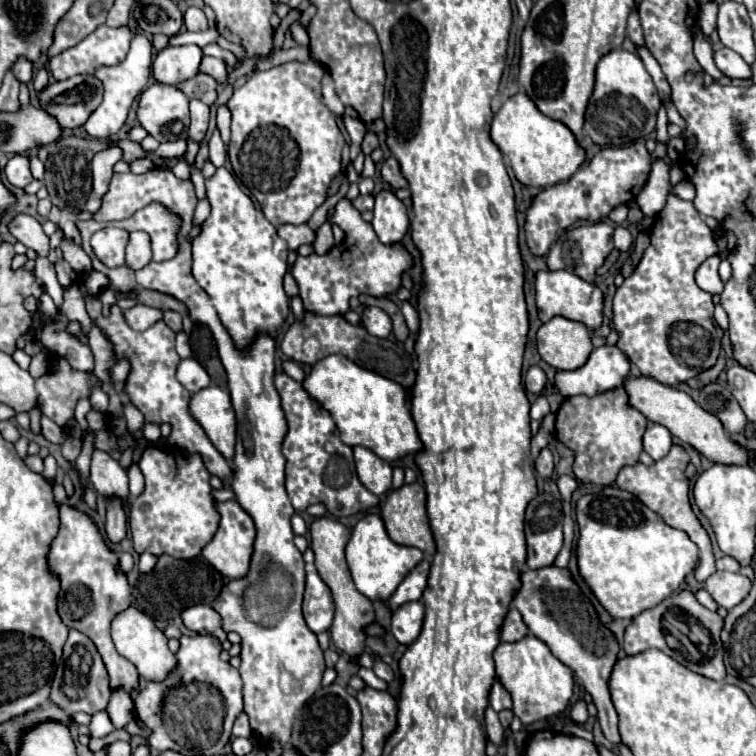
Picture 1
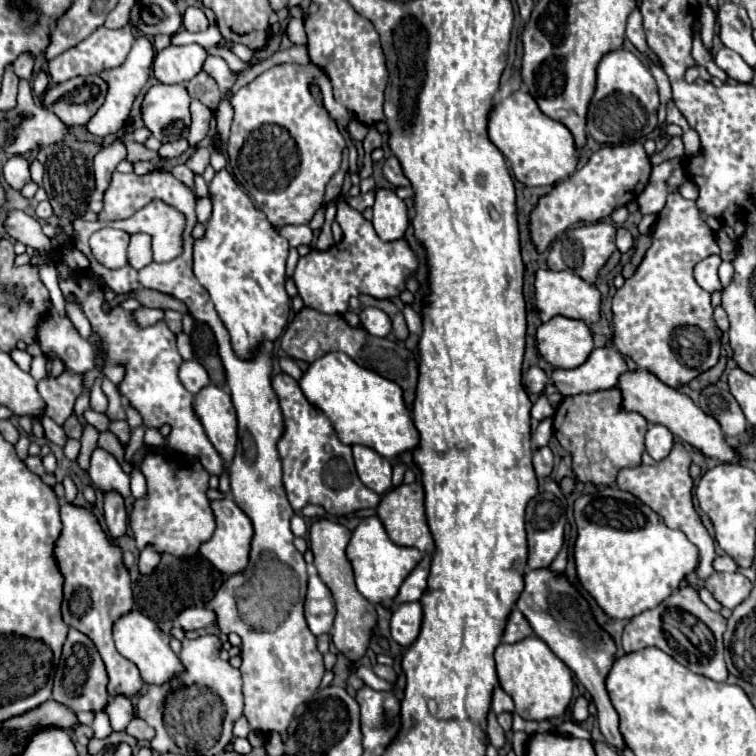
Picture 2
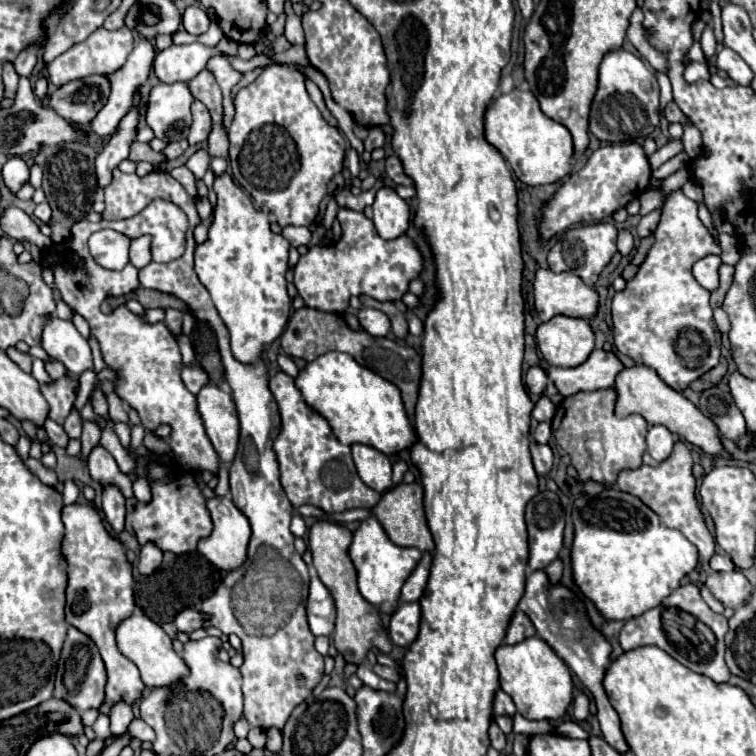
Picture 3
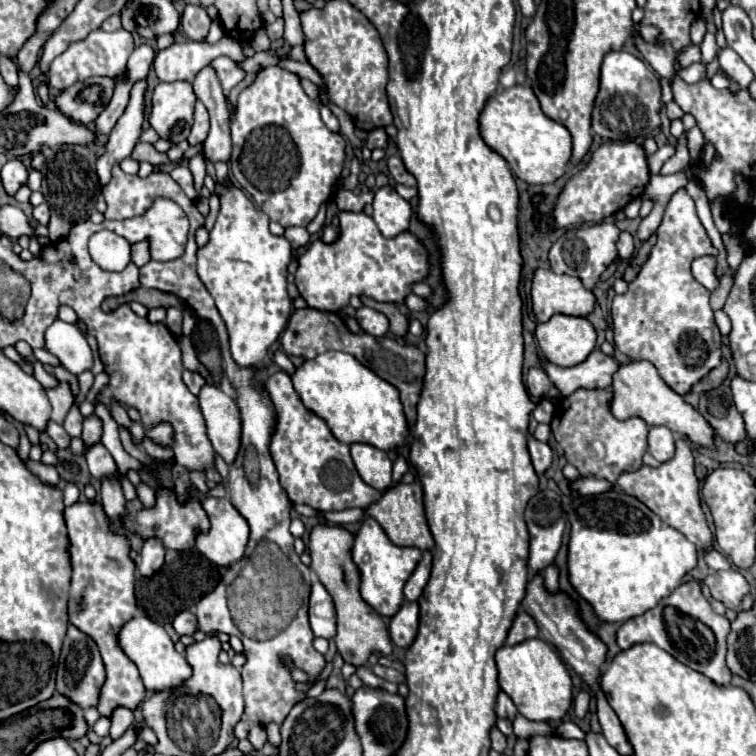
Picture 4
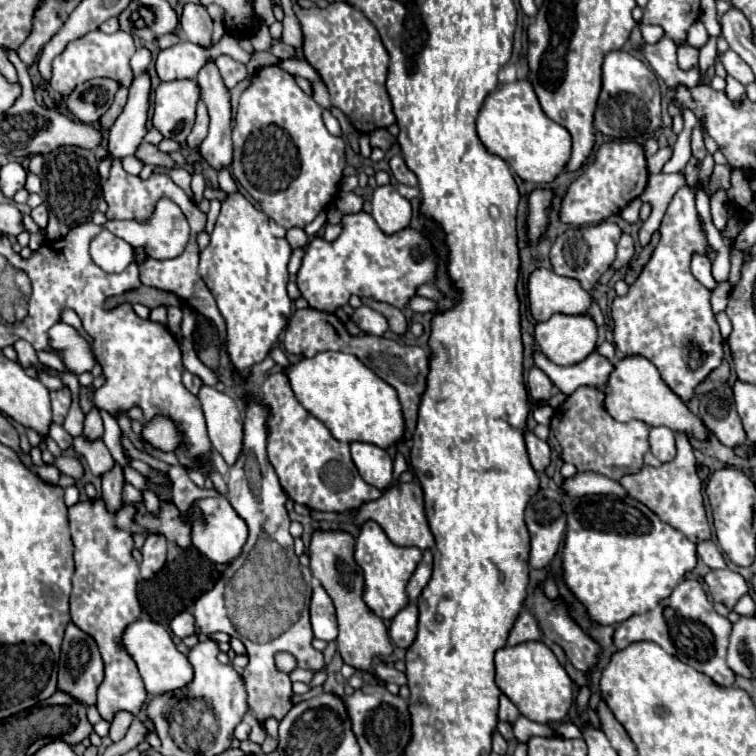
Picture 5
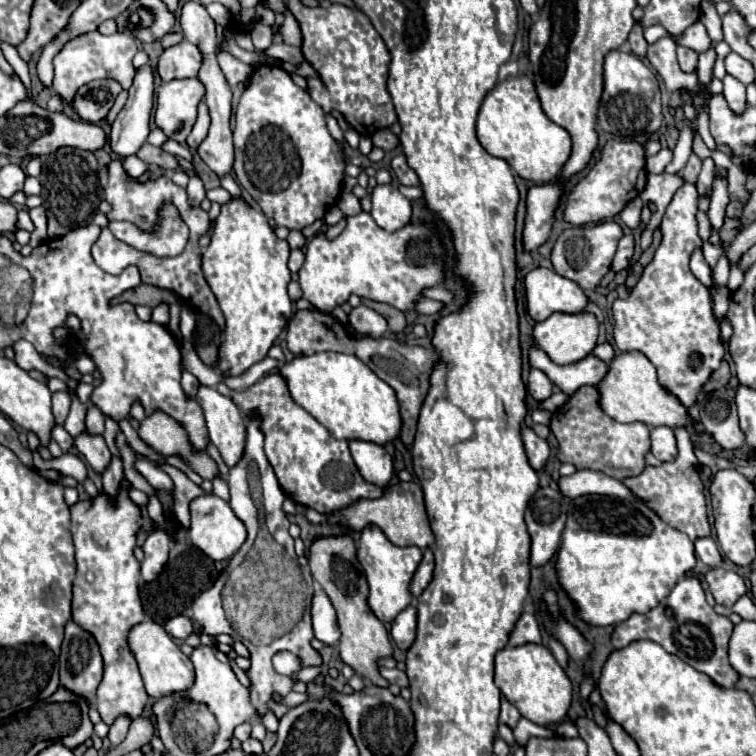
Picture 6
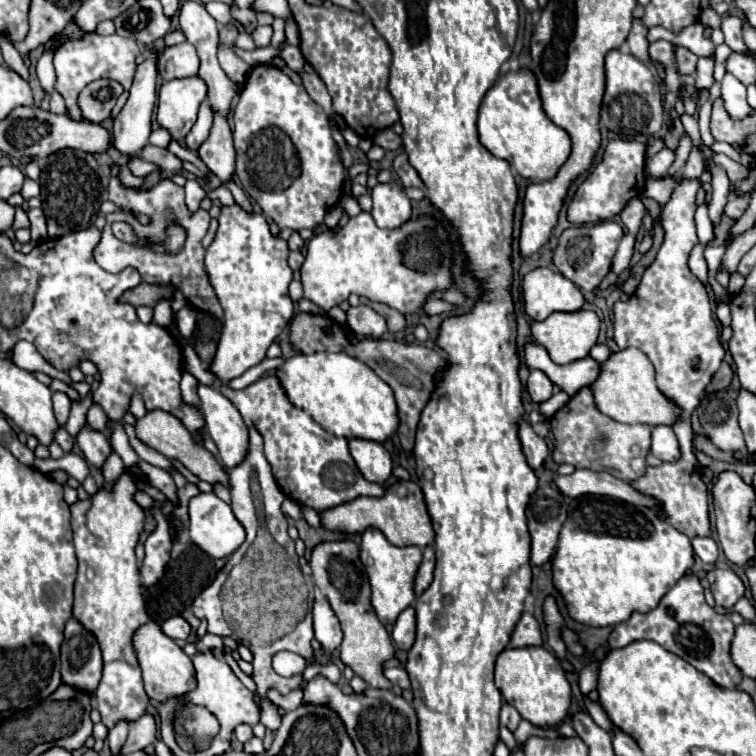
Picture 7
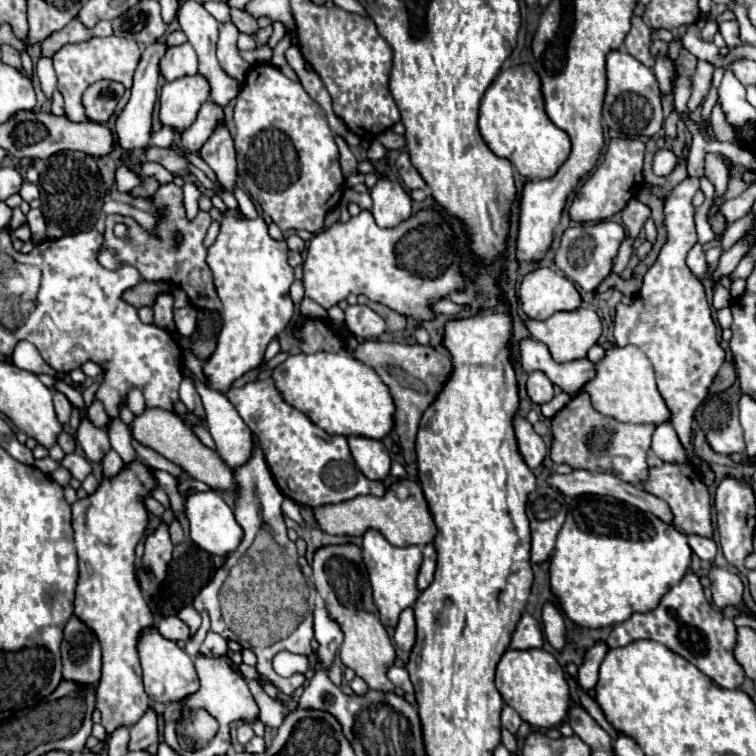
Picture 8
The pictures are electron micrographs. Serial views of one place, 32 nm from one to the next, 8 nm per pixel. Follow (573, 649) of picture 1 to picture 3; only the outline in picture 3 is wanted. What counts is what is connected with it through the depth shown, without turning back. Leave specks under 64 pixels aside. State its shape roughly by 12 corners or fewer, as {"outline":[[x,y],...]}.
{"outline":[[544,570],[518,608],[590,690],[604,740],[628,750],[604,674],[612,644]]}

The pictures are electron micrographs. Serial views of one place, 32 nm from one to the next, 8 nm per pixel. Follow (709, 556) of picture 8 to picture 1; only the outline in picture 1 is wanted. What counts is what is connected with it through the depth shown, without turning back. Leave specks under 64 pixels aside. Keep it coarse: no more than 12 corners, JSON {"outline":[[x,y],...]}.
{"outline":[[732,556],[716,560],[718,570],[740,572],[740,562]]}

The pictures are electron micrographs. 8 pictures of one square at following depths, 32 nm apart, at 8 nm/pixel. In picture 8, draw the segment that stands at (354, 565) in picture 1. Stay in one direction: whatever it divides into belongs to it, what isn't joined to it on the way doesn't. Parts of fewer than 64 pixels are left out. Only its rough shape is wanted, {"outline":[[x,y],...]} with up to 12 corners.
{"outline":[[378,530],[364,534],[380,622],[394,628],[418,598],[418,546],[396,548]]}

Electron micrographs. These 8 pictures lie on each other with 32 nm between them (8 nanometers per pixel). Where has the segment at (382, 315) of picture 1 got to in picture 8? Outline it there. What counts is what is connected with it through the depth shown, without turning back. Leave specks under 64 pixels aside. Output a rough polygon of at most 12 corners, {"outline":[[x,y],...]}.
{"outline":[[362,304],[346,308],[354,336],[374,340],[386,332],[384,318]]}

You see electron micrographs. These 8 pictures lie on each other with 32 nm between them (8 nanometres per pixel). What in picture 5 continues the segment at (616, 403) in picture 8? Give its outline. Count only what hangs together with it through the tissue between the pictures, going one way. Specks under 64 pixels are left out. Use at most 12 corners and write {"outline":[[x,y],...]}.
{"outline":[[626,356],[604,392],[618,422],[706,442],[710,430],[656,366]]}

